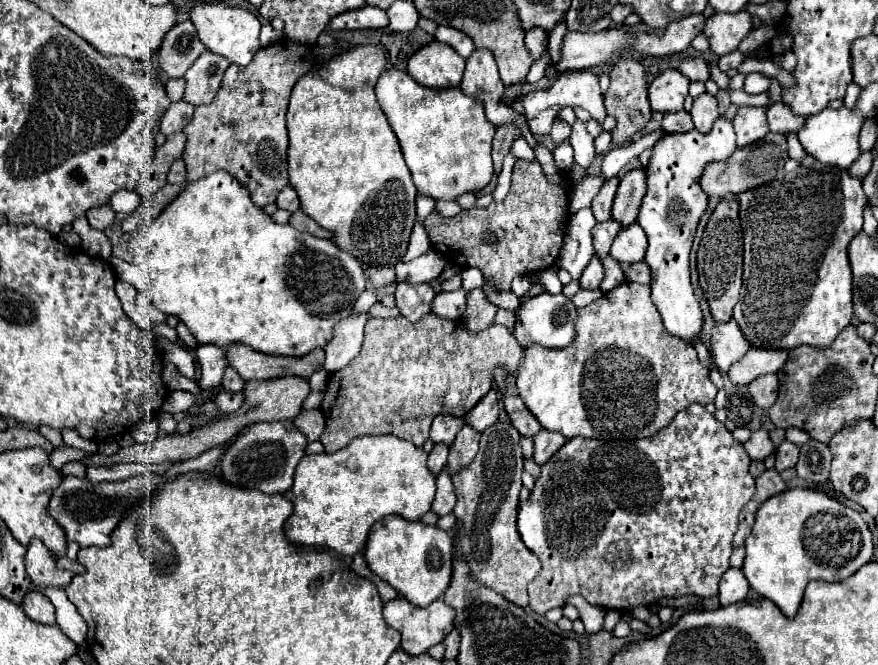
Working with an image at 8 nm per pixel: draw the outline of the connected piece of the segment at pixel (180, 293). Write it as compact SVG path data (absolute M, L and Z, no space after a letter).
M214 171L208 177L200 177L196 181L186 181L184 191L180 191L176 195L176 199L172 199L166 205L166 209L154 219L154 223L148 225L148 229L144 229L140 233L130 233L130 235L124 233L120 237L120 247L126 255L126 259L130 263L134 263L136 267L140 267L148 275L150 295L154 299L154 305L162 313L180 317L180 321L192 331L192 335L196 337L198 343L212 343L212 345L218 345L218 347L228 347L232 343L244 343L244 345L250 345L252 349L256 349L260 353L268 353L268 355L290 355L290 357L306 355L316 347L324 347L324 343L332 337L332 327L338 321L342 321L344 317L350 315L358 295L366 289L366 277L364 277L356 257L352 257L350 253L344 253L330 239L318 239L310 233L300 233L292 225L274 223L272 217L266 215L262 207L252 205L252 199L248 197L248 191L226 171Z

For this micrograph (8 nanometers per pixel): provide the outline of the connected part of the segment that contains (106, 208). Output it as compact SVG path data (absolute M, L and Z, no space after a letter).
M104 203L100 207L92 207L86 213L86 219L88 219L92 229L106 229L106 227L110 227L114 223L114 217L116 217L116 213L114 213L110 203Z

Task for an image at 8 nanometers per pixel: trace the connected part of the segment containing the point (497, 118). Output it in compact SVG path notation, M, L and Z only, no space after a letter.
M476 49L470 59L466 59L460 89L484 103L486 117L492 125L500 127L508 125L508 121L520 121L520 113L504 99L504 83L498 77L496 59L488 49Z

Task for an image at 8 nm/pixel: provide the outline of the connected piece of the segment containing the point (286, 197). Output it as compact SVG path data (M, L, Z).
M288 185L288 187L284 187L282 191L280 191L280 195L278 195L278 199L276 199L276 205L278 205L278 209L300 209L300 199L298 199L298 195L296 195L296 191Z

